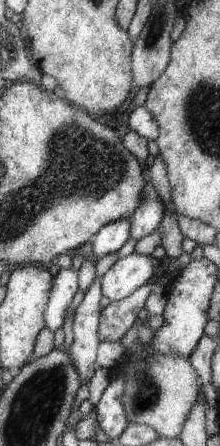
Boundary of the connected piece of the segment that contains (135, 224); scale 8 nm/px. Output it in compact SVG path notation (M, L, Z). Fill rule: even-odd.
M144 168L143 176L145 184L142 186L141 200L129 217L129 238L136 241L157 229L165 209L156 188L151 184L148 169Z

